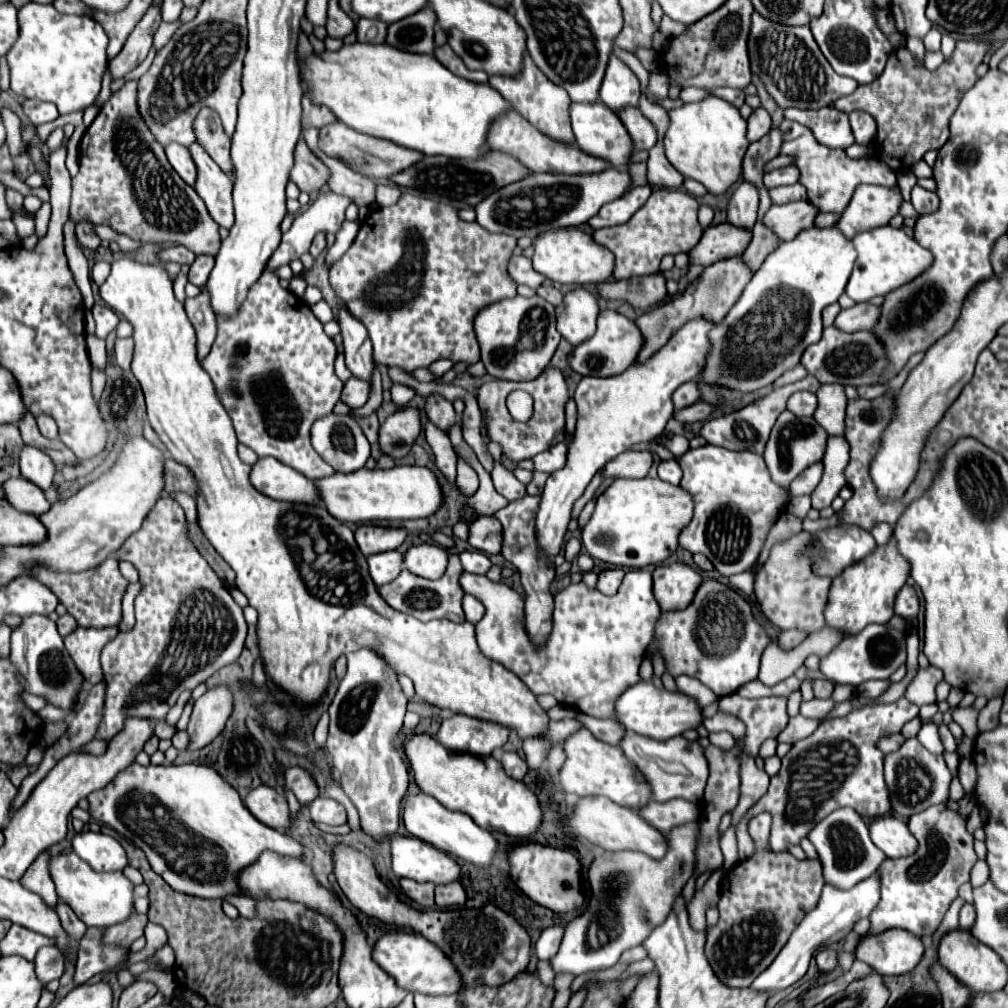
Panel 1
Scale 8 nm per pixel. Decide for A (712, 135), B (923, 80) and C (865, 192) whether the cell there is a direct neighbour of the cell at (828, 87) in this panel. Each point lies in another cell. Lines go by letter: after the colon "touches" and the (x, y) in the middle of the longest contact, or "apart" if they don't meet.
A: apart
B: touches (846, 95)
C: apart

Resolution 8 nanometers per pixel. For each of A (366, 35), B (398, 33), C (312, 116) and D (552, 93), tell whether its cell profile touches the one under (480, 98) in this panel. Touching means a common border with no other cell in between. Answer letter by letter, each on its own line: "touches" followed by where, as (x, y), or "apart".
A: touches (370, 42)
B: touches (407, 50)
C: touches (321, 105)
D: touches (500, 94)

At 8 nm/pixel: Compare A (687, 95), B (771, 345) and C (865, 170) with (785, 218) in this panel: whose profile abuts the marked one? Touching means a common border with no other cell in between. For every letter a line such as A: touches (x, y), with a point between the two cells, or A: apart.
A: apart
B: touches (796, 233)
C: touches (814, 204)

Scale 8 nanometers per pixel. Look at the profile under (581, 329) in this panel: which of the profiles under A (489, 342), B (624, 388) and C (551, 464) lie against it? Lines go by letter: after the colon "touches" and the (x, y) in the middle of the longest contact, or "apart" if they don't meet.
A: touches (555, 323)
B: apart
C: apart

